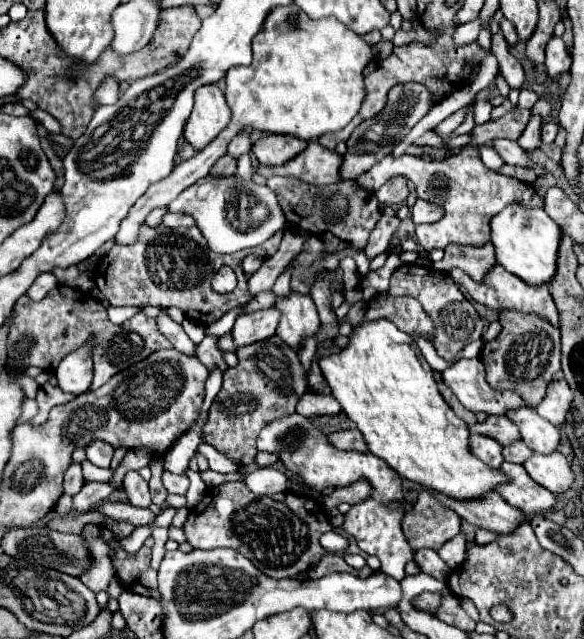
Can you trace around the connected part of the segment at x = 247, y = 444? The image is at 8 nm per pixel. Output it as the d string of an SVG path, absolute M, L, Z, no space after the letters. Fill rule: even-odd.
M278 335L240 347L236 355L240 363L238 367L224 371L222 389L214 397L208 421L202 427L202 439L226 455L234 465L244 469L254 463L254 455L258 451L256 437L260 429L280 415L294 413L298 399L308 387L298 353L290 345L284 345Z

